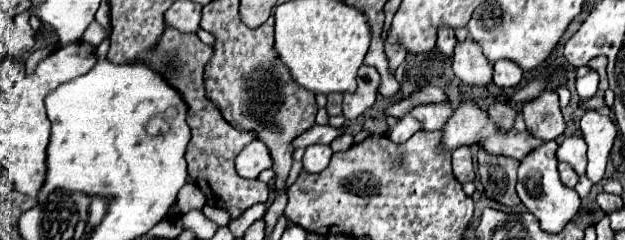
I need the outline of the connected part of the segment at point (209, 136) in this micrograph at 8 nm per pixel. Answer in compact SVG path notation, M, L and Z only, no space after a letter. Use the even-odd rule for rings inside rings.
M165 26L165 32L161 34L161 38L157 40L157 44L149 50L137 56L137 62L149 66L151 70L155 70L157 74L161 74L171 88L175 88L181 96L183 102L187 104L187 124L191 128L191 142L187 144L185 150L185 160L187 160L187 172L189 172L189 182L193 182L195 186L201 188L201 192L207 198L207 204L213 206L213 196L217 198L217 206L221 206L223 210L229 212L231 220L239 218L247 208L259 204L259 202L267 202L269 198L269 188L265 182L261 180L243 180L237 172L235 172L235 156L239 150L243 150L255 136L251 136L251 132L239 132L235 128L231 128L223 116L219 116L219 110L215 108L215 104L211 104L211 100L205 98L205 88L203 88L203 68L207 64L207 58L211 58L211 46L205 46L195 34L183 34L179 30L175 30L173 26Z

